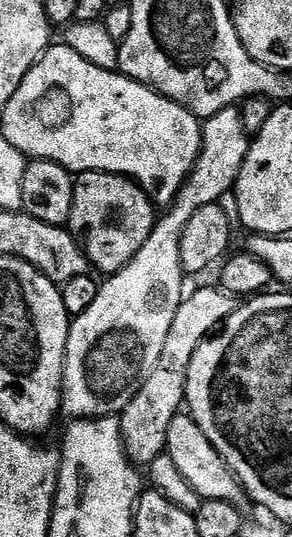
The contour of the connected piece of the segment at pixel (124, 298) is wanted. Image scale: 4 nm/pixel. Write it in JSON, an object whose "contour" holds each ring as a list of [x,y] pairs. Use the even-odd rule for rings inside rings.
{"contour":[[[237,106],[225,107],[220,113],[202,123],[202,148],[194,168],[186,178],[186,184],[178,191],[178,196],[170,204],[166,215],[157,220],[154,231],[144,241],[140,253],[132,257],[132,261],[124,269],[113,272],[107,283],[103,282],[96,293],[96,301],[84,309],[71,322],[66,346],[66,360],[62,370],[62,405],[61,410],[71,416],[71,420],[102,419],[106,415],[121,416],[123,409],[136,397],[136,393],[144,385],[148,376],[156,368],[163,350],[164,339],[171,328],[176,311],[181,305],[182,279],[184,272],[180,266],[180,237],[184,225],[192,221],[192,217],[200,209],[222,201],[226,194],[235,190],[240,169],[246,160],[246,154],[252,142],[251,136],[246,134],[241,110]]]}

